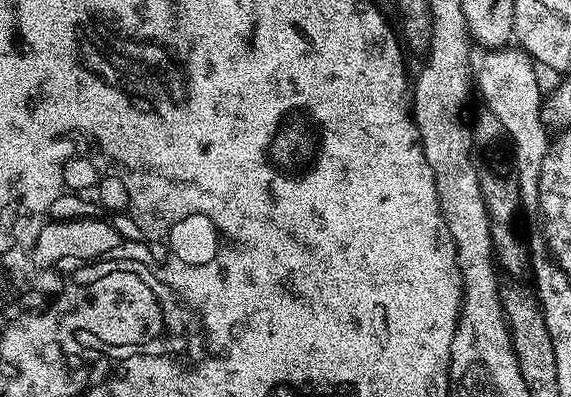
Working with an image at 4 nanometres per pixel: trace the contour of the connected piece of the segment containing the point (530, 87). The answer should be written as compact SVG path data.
M518 45L486 49L481 54L482 60L476 63L476 91L482 94L481 106L500 121L508 143L510 139L508 151L512 156L512 175L519 187L521 210L537 216L540 212L540 177L552 139L546 136L546 123L542 120L544 95L542 99L542 87L534 72L536 64Z

